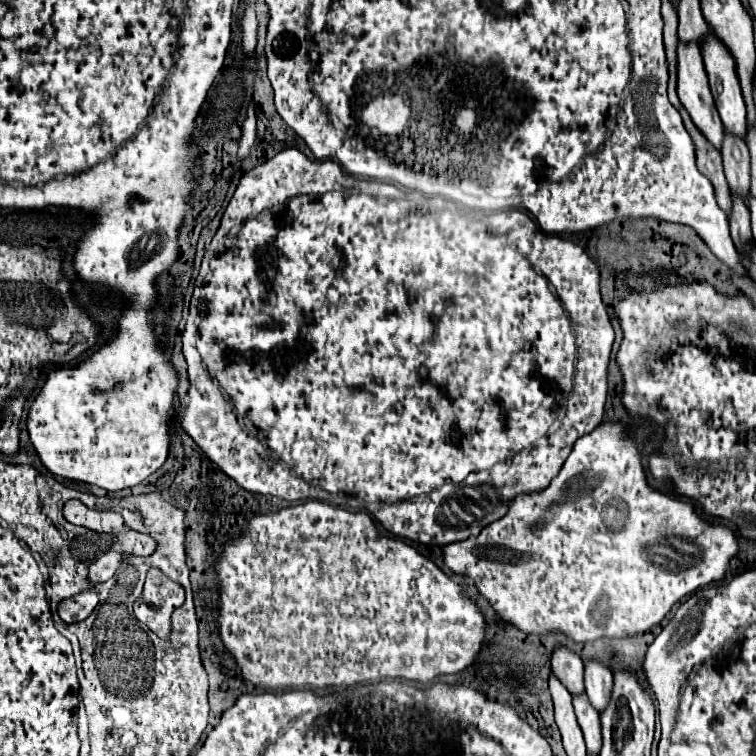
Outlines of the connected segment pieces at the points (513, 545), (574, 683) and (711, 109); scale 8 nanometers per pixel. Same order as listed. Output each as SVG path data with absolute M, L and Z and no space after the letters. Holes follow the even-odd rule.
M603 423L593 433L587 433L579 441L575 441L573 451L567 457L563 469L559 471L559 475L549 483L549 487L543 493L517 497L511 503L509 513L503 519L493 521L487 527L483 527L483 531L477 537L469 537L465 541L455 541L455 543L443 547L445 565L453 573L473 579L479 593L489 599L493 609L507 623L519 627L525 633L533 633L533 635L543 635L549 631L563 631L567 637L571 637L579 643L593 641L599 637L625 637L625 635L637 635L637 633L649 631L653 625L661 623L661 619L671 611L673 603L677 603L681 597L693 593L695 589L699 589L703 585L709 585L713 581L721 581L725 571L727 571L729 559L735 553L737 553L737 537L729 527L705 523L695 513L695 507L691 503L675 501L673 495L663 493L663 491L655 491L647 485L637 441L633 437L625 435L621 425L613 425L613 423ZM687 529L691 529L691 557L687 557Z
M557 647L551 657L551 667L555 669L555 675L559 675L559 681L569 689L569 693L583 693L583 661L579 653Z
M679 41L679 47L677 47L677 95L683 103L683 107L689 111L697 129L719 149L719 145L723 141L723 123L721 123L721 117L715 109L715 101L713 101L713 95L709 91L707 73L703 67L699 45L695 41L693 43L691 41Z

